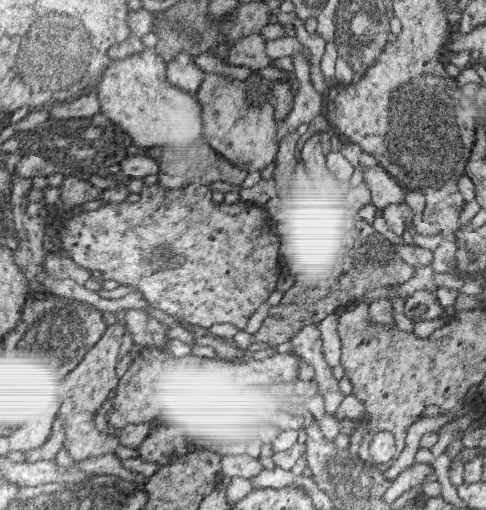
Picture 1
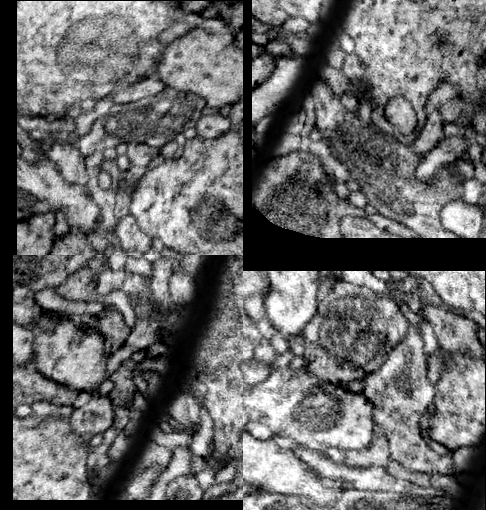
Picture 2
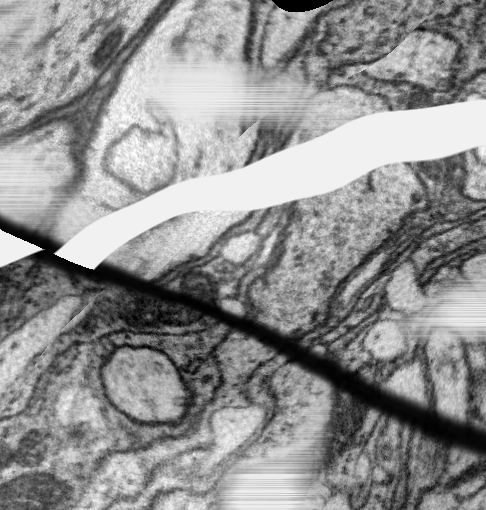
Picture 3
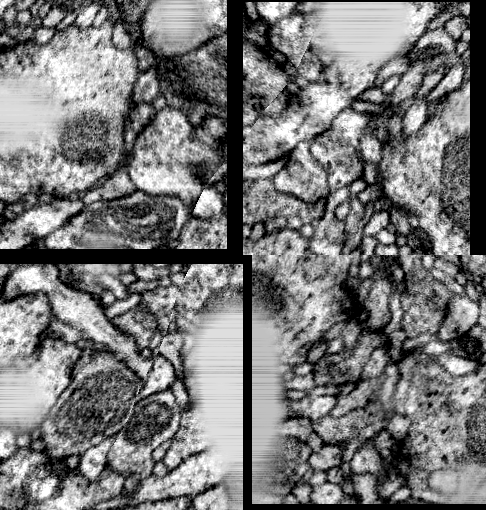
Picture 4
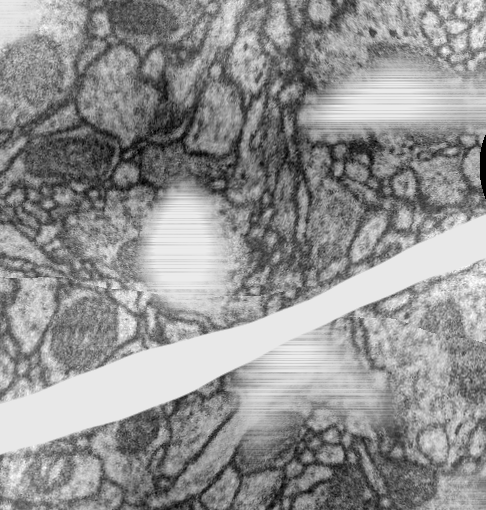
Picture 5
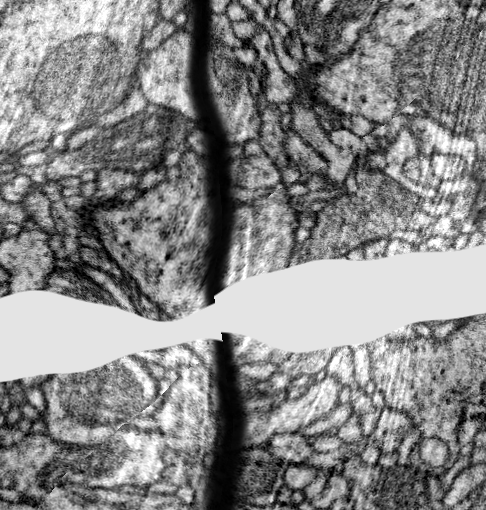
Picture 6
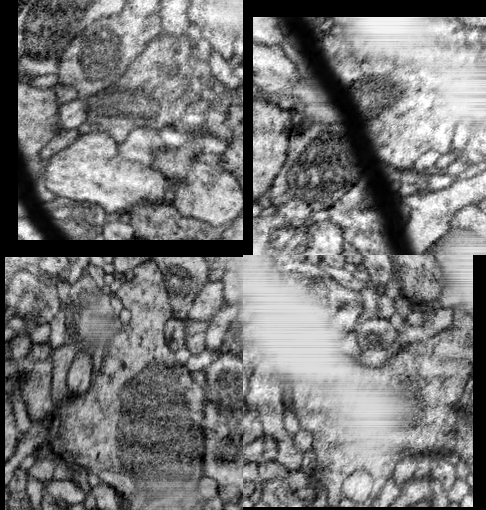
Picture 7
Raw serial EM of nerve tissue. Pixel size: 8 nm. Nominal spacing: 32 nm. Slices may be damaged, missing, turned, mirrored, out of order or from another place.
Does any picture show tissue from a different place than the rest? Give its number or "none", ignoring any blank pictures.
3

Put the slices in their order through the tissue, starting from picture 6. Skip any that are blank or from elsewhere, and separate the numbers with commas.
6, 1, 2, 7, 5, 4

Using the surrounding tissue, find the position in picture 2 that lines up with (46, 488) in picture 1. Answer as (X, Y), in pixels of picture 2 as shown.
(379, 494)

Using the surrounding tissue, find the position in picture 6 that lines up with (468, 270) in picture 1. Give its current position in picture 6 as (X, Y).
(485, 213)

